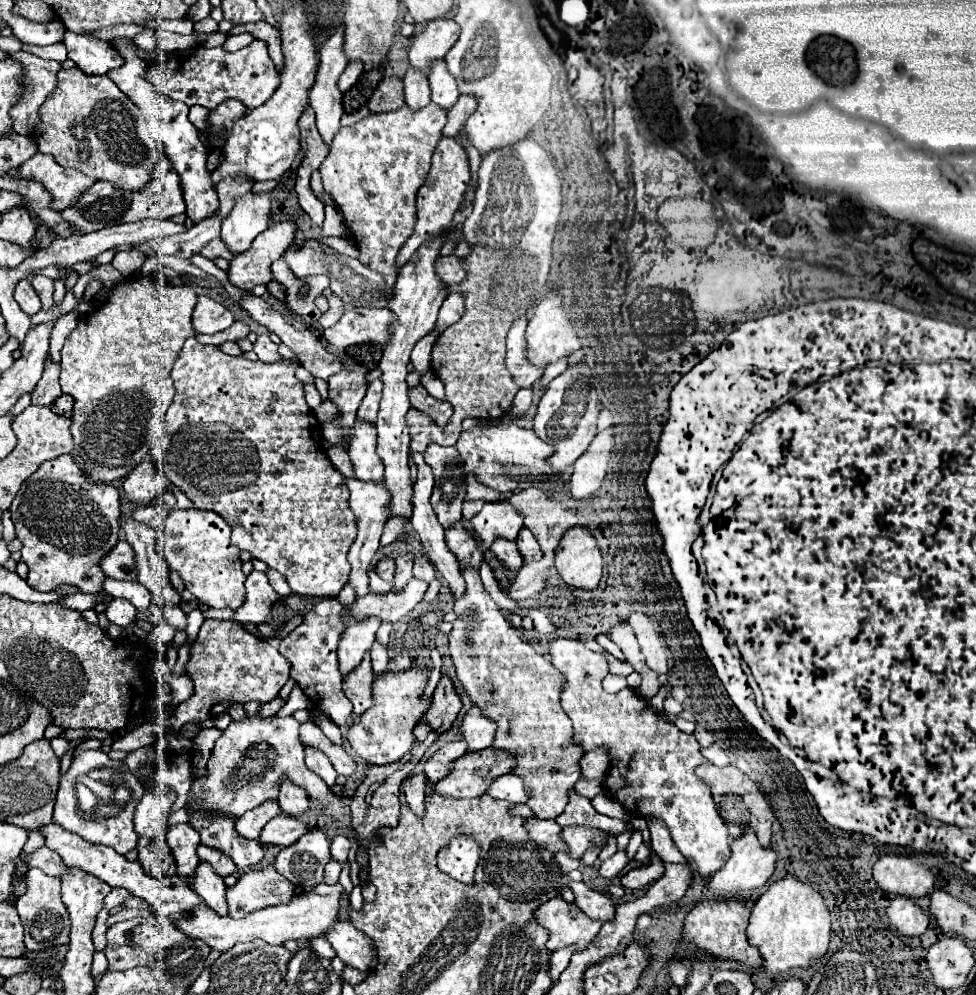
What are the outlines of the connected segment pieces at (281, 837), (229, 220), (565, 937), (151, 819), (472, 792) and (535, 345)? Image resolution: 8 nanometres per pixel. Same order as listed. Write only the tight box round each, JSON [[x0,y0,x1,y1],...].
[[257,814,307,848],[221,194,269,254],[535,896,601,952],[135,786,171,840],[433,748,515,798],[525,292,581,368]]

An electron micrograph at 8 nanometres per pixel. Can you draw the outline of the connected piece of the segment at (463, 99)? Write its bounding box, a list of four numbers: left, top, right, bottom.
[443,96,477,136]

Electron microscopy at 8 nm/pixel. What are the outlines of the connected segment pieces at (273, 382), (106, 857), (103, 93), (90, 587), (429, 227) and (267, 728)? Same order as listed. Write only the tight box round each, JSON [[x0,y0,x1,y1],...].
[[159,338,357,596],[37,824,203,918],[31,66,161,192],[11,454,119,594],[397,138,469,268],[185,702,345,824]]

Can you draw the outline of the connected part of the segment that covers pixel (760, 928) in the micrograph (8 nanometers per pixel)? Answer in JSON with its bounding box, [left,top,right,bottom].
[747,876,831,978]

